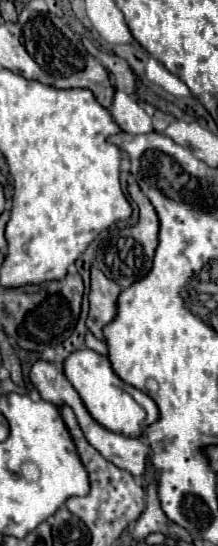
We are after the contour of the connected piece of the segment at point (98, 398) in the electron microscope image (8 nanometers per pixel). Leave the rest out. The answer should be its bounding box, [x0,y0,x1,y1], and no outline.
[64,349,158,437]

